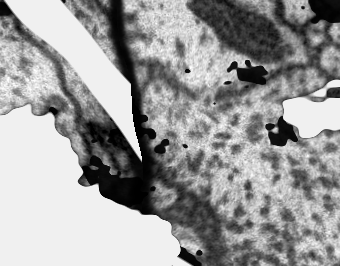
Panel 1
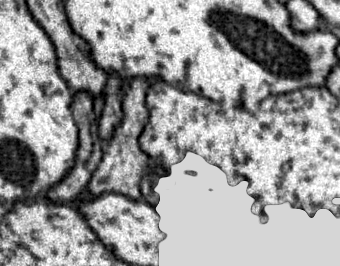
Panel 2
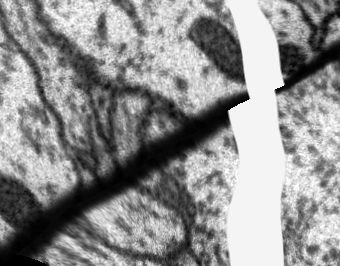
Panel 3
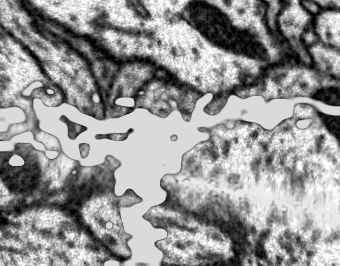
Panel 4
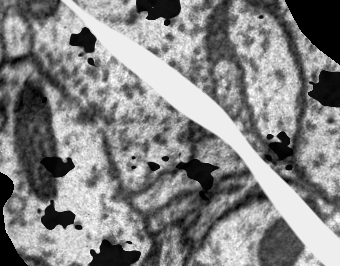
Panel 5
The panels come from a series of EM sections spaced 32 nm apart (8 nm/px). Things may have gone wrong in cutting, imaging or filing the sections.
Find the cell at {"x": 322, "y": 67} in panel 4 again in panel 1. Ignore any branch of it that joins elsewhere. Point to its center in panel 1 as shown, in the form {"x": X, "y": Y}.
{"x": 338, "y": 62}

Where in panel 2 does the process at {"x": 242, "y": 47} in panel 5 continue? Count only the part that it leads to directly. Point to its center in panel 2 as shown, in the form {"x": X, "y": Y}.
{"x": 130, "y": 229}

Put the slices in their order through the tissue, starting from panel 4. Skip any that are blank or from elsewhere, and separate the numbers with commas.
4, 3, 1, 5, 2

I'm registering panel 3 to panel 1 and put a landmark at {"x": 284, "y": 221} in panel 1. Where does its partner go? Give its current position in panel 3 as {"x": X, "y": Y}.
{"x": 297, "y": 211}

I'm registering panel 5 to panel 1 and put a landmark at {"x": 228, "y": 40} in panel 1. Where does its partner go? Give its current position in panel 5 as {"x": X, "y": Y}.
{"x": 55, "y": 148}

